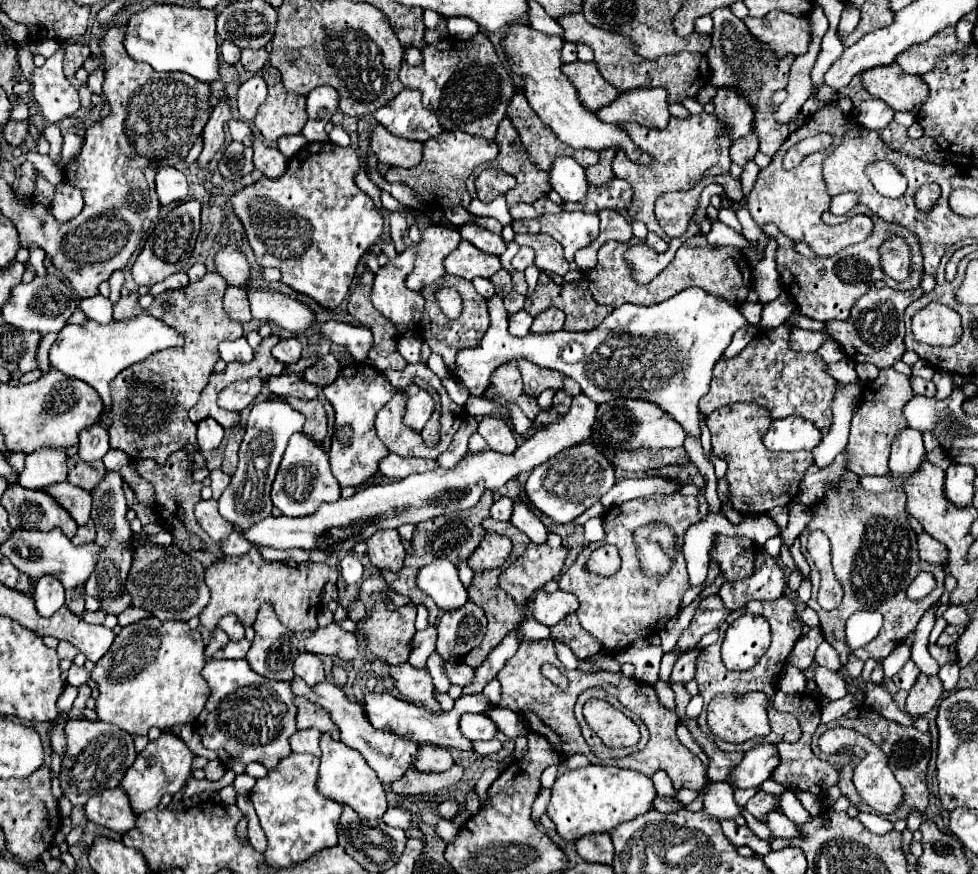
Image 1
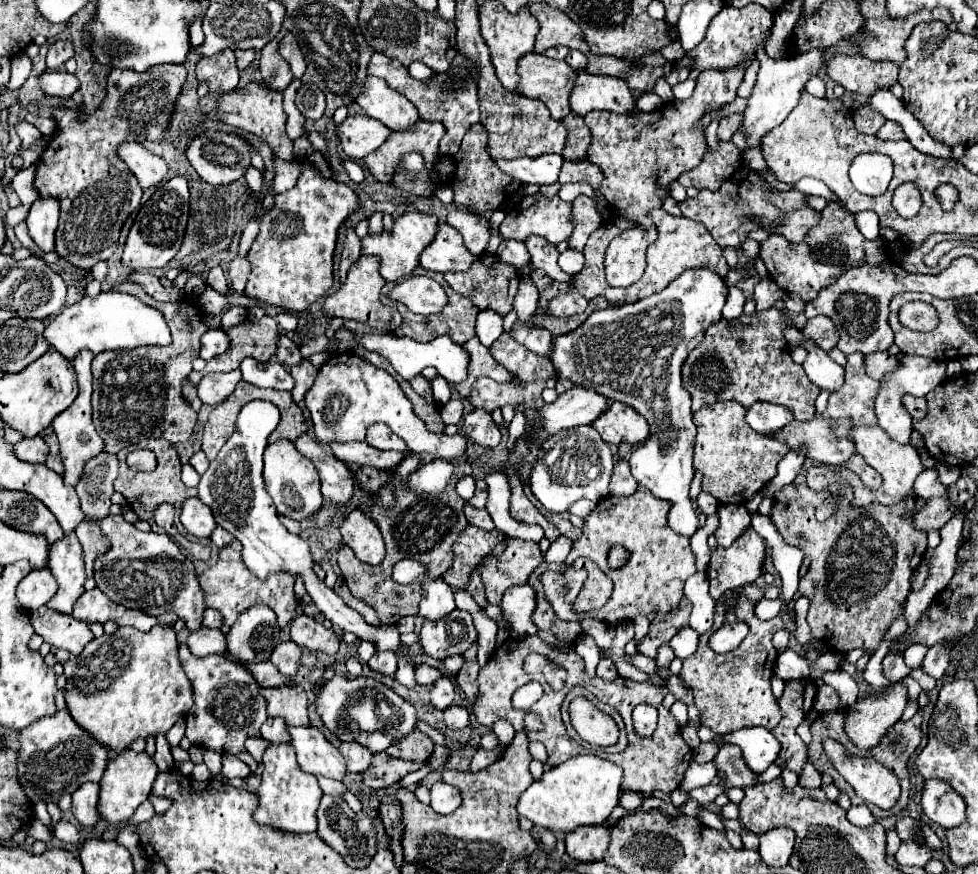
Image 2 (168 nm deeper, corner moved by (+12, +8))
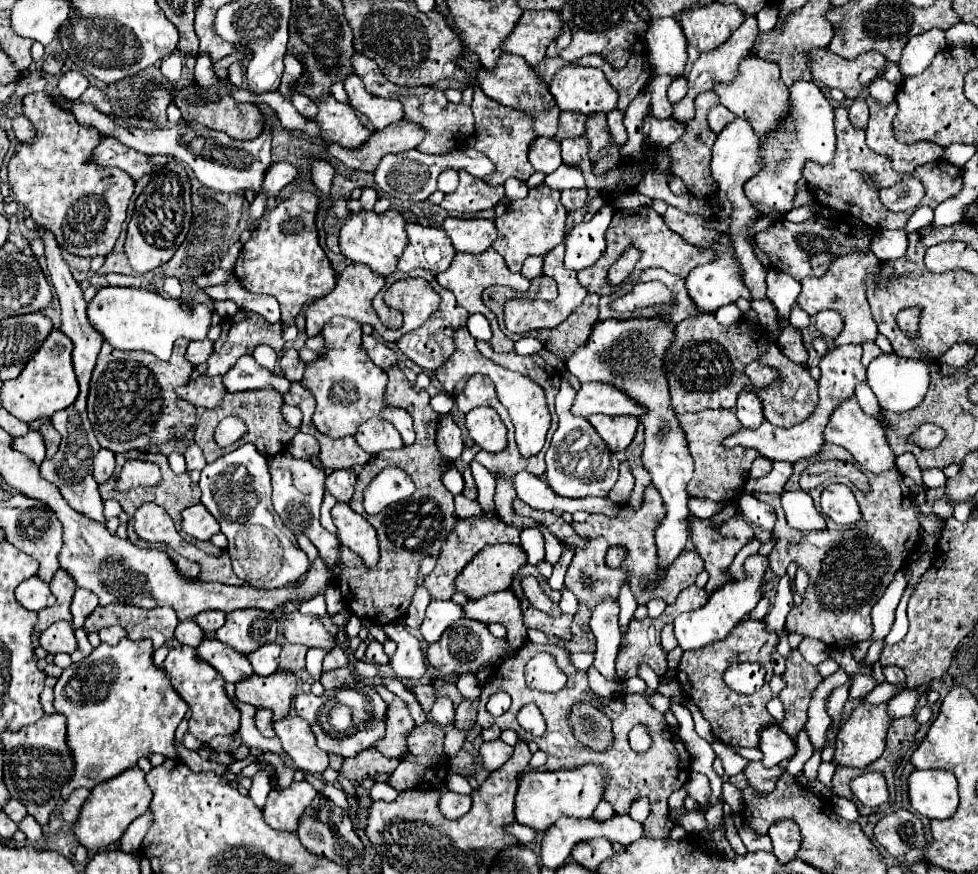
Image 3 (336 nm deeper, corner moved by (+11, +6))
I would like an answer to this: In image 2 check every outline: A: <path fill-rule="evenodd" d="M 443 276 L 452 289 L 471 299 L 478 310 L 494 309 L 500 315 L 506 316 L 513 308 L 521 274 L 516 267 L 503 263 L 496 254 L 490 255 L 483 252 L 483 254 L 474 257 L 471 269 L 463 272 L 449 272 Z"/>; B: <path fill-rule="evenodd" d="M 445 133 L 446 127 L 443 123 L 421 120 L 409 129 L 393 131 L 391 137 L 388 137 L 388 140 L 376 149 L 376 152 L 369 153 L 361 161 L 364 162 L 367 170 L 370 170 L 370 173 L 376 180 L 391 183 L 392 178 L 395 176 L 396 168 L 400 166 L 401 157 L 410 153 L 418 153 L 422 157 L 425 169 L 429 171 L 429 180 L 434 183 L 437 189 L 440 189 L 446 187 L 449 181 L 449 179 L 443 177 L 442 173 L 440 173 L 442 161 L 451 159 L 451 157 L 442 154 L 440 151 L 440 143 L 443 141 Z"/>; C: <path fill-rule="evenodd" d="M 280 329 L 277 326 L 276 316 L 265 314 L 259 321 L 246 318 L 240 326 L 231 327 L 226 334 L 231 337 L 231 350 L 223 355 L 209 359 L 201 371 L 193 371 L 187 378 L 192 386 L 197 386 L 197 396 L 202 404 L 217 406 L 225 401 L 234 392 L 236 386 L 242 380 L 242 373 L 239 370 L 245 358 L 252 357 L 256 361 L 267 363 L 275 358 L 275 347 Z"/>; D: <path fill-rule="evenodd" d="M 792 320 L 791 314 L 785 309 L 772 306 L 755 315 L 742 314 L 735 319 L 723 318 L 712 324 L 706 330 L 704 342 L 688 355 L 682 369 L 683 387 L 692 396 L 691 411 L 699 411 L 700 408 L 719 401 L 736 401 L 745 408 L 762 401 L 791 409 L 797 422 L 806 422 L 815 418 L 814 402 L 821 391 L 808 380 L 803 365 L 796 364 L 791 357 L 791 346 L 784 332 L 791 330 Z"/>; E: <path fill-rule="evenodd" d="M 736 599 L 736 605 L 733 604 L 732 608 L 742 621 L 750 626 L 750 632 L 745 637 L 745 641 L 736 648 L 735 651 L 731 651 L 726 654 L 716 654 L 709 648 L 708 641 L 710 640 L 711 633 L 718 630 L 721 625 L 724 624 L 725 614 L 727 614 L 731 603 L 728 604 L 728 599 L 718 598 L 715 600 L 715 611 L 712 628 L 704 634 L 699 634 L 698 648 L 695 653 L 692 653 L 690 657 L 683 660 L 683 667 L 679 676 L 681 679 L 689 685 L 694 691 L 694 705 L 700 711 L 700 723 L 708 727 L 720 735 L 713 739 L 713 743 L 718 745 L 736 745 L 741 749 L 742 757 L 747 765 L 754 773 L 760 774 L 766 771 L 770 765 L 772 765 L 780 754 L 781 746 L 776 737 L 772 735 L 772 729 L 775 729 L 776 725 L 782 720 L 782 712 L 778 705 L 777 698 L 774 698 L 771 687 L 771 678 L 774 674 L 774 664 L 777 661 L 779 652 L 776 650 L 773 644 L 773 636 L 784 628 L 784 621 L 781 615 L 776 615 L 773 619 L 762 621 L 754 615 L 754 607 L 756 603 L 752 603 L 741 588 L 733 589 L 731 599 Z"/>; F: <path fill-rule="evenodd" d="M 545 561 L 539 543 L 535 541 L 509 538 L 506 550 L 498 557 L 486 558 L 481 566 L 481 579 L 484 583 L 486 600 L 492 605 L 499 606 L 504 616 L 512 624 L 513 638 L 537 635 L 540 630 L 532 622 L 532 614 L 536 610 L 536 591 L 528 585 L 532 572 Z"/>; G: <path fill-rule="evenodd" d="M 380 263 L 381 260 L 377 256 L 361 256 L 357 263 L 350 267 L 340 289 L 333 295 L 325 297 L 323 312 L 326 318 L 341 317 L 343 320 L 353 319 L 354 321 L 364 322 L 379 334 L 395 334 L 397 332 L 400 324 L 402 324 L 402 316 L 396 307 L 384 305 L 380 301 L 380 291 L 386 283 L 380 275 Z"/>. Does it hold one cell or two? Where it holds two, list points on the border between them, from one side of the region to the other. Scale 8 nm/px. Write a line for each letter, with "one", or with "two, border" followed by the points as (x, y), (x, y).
A: one
B: one
C: two, border (238, 369), (210, 372), (199, 381), (197, 386)
D: one
E: two, border (770, 732), (764, 726), (757, 725), (738, 728), (720, 735)
F: two, border (527, 582), (509, 587), (501, 596), (499, 606)
G: one

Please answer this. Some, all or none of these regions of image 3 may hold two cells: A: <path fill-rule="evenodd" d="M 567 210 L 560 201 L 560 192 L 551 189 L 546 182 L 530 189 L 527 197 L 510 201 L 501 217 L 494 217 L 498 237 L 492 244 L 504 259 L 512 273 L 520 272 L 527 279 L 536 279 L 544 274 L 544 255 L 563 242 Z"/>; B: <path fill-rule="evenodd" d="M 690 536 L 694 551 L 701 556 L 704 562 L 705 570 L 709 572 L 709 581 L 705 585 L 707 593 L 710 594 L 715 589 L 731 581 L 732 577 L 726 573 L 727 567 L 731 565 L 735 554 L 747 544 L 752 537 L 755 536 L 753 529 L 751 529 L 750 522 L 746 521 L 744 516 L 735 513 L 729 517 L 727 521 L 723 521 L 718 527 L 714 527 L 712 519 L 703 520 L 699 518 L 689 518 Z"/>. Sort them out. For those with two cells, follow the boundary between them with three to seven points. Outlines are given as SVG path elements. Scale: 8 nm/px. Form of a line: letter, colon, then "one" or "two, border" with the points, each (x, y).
A: two, border (543, 255), (529, 255), (522, 262), (520, 271)
B: one

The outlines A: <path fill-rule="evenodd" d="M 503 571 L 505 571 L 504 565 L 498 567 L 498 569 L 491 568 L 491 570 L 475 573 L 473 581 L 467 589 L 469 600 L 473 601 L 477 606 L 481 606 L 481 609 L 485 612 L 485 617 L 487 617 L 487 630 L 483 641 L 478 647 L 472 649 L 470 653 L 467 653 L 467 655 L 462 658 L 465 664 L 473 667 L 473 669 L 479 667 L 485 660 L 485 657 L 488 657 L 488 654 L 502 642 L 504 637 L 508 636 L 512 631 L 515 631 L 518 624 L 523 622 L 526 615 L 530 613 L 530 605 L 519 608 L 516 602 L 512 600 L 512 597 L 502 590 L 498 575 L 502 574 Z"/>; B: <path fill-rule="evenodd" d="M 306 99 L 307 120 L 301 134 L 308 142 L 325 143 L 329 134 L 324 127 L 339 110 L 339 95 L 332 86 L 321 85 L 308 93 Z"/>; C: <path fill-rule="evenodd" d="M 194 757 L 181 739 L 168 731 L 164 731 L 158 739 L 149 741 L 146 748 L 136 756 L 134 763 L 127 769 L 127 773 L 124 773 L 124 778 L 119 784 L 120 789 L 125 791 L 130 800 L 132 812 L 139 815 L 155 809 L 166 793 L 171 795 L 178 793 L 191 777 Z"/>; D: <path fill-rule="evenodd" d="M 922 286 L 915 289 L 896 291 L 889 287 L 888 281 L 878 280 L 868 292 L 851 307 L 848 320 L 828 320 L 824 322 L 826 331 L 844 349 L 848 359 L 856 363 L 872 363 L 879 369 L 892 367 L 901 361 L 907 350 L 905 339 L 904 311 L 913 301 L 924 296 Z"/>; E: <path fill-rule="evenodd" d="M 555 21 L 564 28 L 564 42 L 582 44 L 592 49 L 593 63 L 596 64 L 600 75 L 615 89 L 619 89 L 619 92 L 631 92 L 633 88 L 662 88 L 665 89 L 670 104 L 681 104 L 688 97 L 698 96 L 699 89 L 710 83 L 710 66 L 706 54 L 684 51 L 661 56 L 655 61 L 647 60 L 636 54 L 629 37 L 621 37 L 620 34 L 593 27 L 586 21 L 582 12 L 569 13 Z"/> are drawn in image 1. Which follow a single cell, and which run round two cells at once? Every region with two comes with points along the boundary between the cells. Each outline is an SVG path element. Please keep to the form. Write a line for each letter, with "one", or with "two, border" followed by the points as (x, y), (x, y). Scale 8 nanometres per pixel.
A: one
B: one
C: one
D: one
E: one

